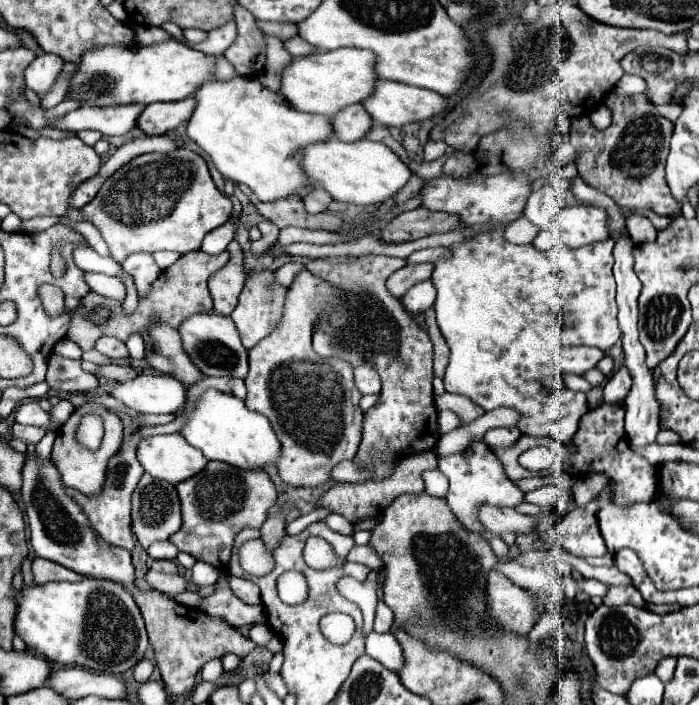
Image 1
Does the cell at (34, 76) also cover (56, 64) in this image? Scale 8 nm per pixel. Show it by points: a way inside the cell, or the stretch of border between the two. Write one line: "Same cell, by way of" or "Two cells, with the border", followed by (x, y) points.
Same cell, by way of (45, 73)

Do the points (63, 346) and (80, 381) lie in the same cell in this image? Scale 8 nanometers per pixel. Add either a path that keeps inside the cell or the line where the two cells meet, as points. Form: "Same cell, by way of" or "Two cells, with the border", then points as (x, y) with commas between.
Two cells, with the border (54, 352), (58, 353), (59, 355), (62, 355), (63, 357), (68, 357), (69, 359), (82, 360)

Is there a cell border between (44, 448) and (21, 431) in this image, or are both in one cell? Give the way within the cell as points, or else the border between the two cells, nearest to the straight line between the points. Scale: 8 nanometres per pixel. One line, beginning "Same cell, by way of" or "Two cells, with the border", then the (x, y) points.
Two cells, with the border (36, 445), (46, 435), (49, 428)

